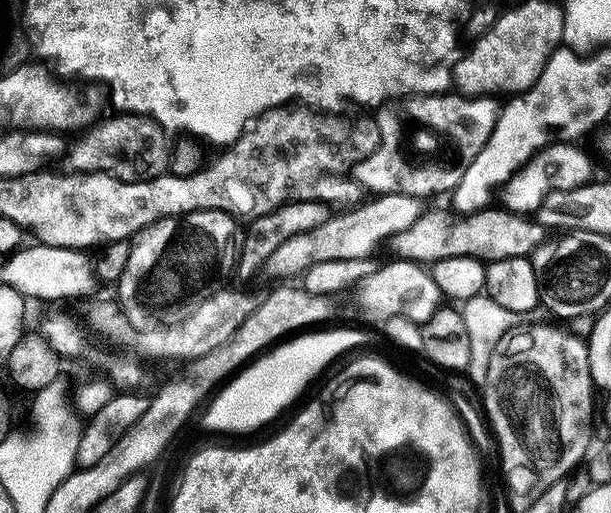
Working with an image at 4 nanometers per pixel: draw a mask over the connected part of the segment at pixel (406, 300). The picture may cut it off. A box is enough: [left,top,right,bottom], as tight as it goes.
[354,258,441,326]

